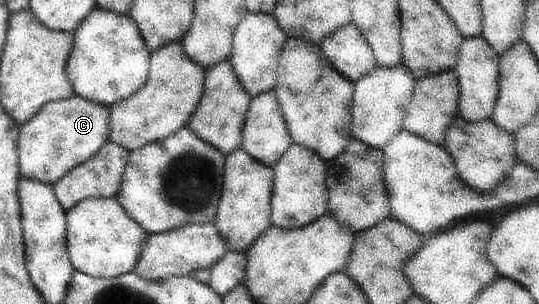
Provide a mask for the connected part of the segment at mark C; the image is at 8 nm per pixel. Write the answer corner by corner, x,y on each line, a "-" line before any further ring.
77,94
45,104
31,121
19,125
20,176
53,186
61,177
93,158
110,136
109,109

